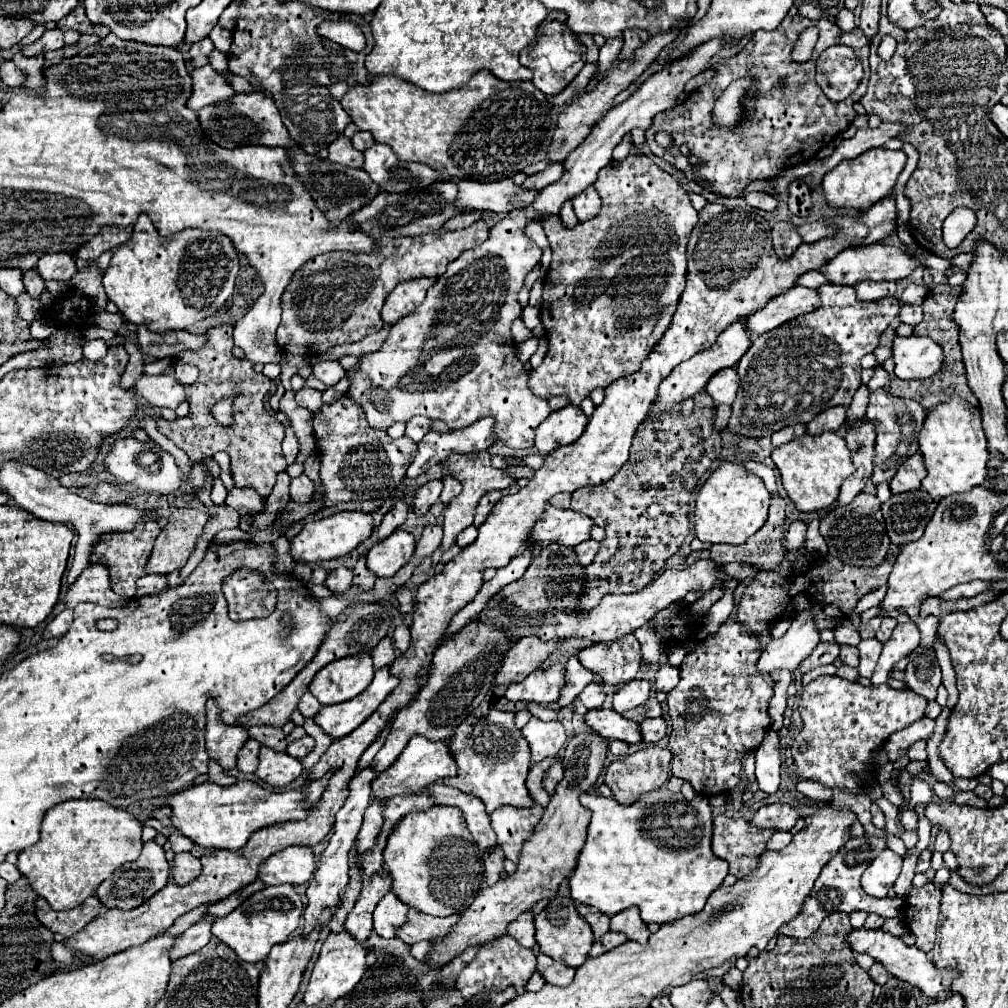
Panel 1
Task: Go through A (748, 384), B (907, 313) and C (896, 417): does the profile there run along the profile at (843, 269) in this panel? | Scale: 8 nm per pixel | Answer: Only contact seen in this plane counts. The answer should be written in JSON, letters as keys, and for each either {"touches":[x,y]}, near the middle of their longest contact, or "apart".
{"A":{"touches":[840,283]},"B":"apart","C":"apart"}

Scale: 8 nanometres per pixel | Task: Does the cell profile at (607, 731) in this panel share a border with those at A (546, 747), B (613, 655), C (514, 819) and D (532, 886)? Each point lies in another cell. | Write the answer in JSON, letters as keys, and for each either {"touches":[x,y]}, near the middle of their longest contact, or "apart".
{"A":"apart","B":"apart","C":"apart","D":{"touches":[599,734]}}

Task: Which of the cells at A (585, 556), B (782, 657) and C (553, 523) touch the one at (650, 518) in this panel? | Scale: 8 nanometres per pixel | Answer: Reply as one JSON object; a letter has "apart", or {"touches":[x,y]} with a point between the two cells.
{"A":{"touches":[595,555]},"B":"apart","C":{"touches":[583,514]}}

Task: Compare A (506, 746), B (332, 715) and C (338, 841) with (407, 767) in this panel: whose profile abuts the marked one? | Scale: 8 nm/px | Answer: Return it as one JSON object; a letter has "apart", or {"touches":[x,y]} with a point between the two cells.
{"A":{"touches":[454,759]},"B":"apart","C":{"touches":[371,787]}}

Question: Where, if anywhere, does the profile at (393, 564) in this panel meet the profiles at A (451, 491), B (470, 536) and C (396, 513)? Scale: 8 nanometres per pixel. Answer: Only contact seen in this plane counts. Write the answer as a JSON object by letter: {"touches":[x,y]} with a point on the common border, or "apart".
{"A":"apart","B":"apart","C":{"touches":[390,534]}}

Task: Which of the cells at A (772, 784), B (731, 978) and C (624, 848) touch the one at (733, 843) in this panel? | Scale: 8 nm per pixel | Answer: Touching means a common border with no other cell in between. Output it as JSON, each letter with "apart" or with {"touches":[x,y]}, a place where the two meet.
{"A":"apart","B":"apart","C":{"touches":[713,851]}}

